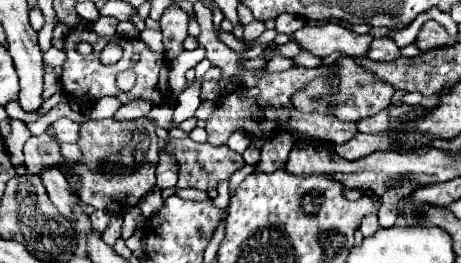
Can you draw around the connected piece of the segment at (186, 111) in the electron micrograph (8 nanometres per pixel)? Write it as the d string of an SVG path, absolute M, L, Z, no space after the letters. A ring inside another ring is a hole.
M195 79L191 83L187 83L187 87L181 91L181 95L177 97L177 107L175 107L175 115L173 115L173 123L175 127L193 117L201 99L199 99L199 93L201 93L201 85L203 85L203 79Z

